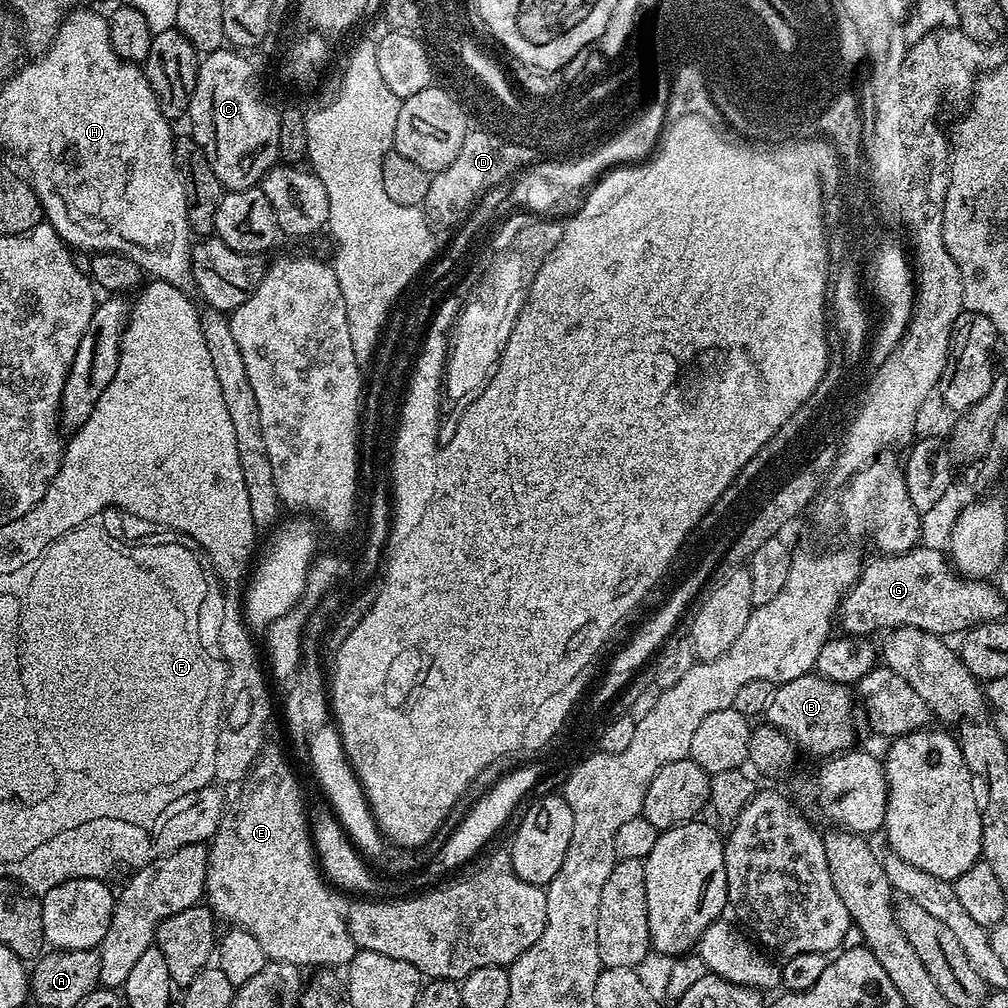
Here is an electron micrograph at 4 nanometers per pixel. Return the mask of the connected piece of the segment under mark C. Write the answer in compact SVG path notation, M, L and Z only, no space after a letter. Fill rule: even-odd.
M236 50L207 53L200 61L194 94L186 113L186 120L192 123L192 139L202 146L221 189L229 192L257 187L280 160L281 113L264 101L256 68L244 56L247 55Z

